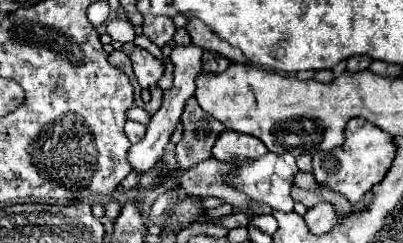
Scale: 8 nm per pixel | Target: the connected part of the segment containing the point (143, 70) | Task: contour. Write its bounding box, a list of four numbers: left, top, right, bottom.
[129,46,165,86]

